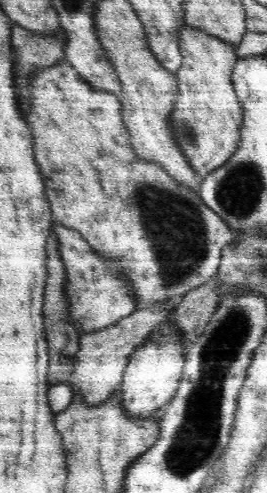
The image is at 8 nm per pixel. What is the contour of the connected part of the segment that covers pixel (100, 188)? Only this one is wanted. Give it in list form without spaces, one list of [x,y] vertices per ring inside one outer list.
[[[64,60],[52,66],[35,70],[31,79],[29,79],[29,88],[31,88],[31,111],[25,117],[33,134],[35,162],[39,166],[44,181],[44,192],[50,205],[52,218],[55,218],[58,224],[64,228],[77,230],[90,245],[90,248],[93,248],[93,251],[103,254],[111,262],[113,268],[119,268],[119,274],[125,274],[131,280],[131,286],[135,288],[135,298],[137,298],[136,309],[150,307],[155,303],[161,303],[171,298],[180,298],[188,291],[194,290],[197,286],[202,286],[209,282],[211,278],[214,278],[220,264],[224,244],[237,239],[237,232],[232,231],[229,225],[219,218],[217,213],[214,213],[210,207],[205,205],[205,202],[201,199],[200,192],[181,186],[159,164],[144,161],[135,154],[130,143],[129,132],[124,127],[120,99],[107,91],[100,91],[88,85],[79,76],[79,72]]]

